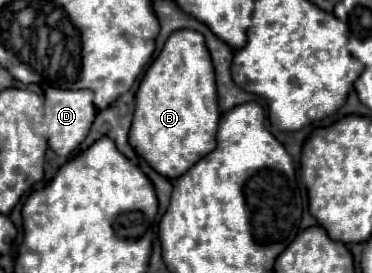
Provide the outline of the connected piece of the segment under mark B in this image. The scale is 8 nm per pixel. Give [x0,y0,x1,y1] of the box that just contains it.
[128,30,218,180]

